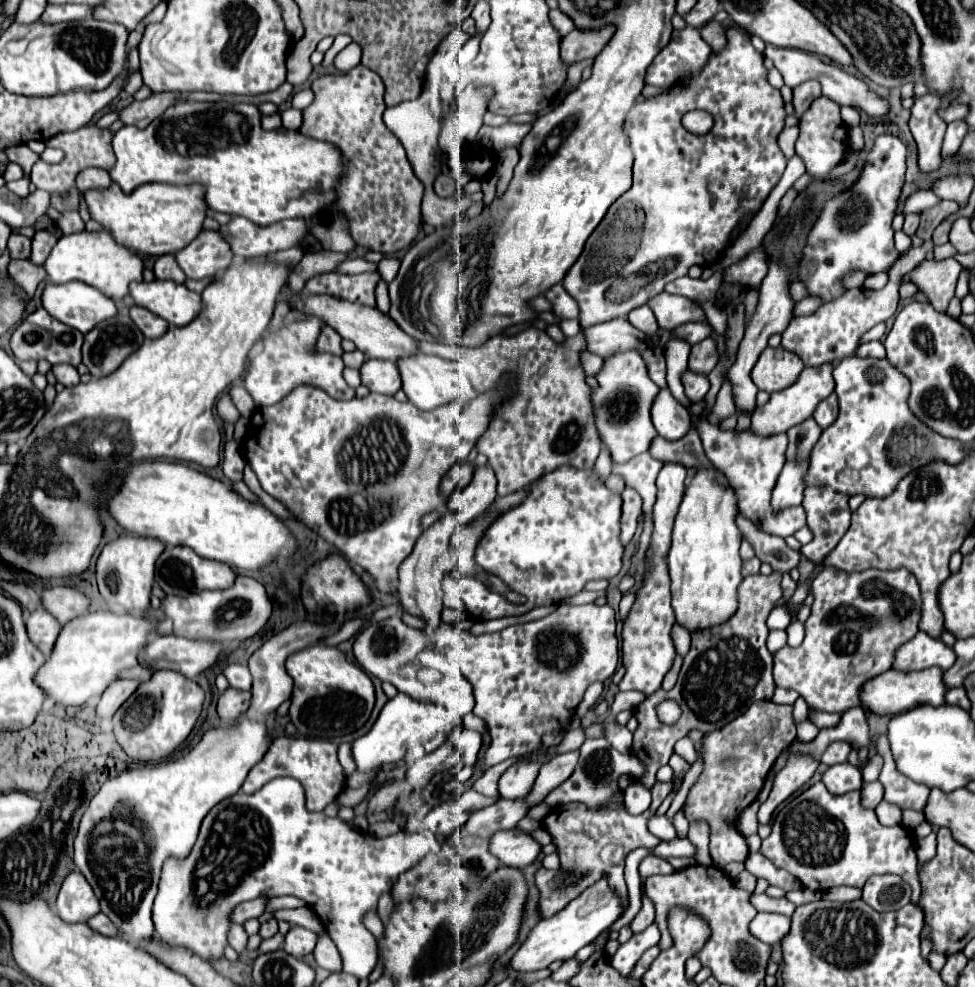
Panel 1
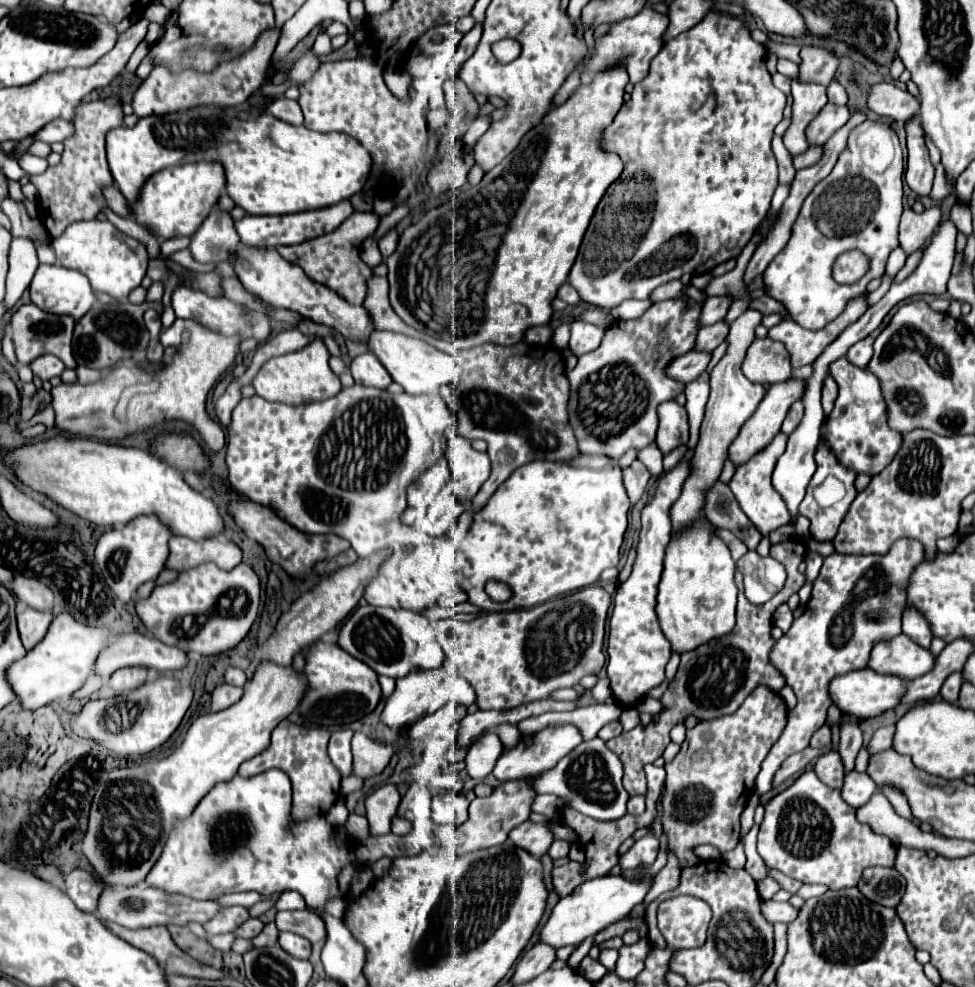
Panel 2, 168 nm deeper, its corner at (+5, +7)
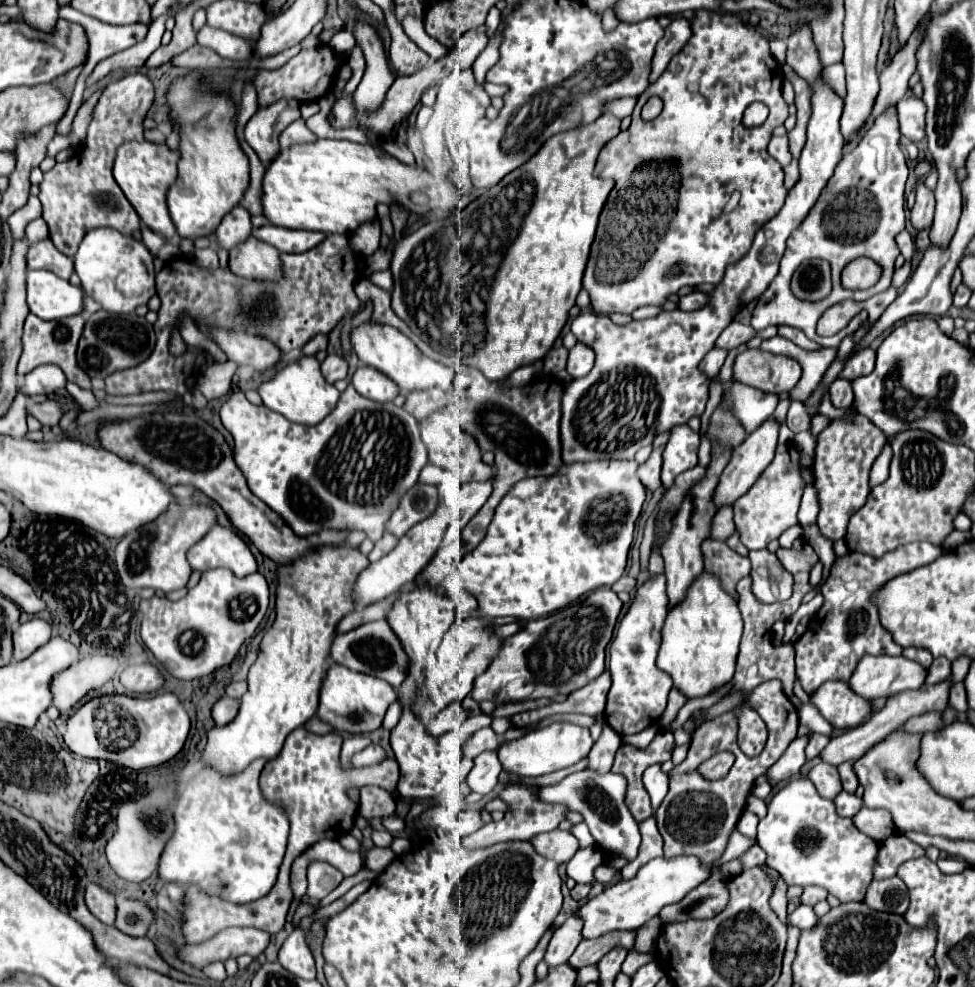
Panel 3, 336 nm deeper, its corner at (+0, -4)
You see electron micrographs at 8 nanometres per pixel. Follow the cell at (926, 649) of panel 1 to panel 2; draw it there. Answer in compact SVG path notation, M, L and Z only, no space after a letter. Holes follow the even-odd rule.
M902 633L894 639L878 641L868 667L878 673L896 673L902 679L916 679L932 671L934 663L936 655L930 653L930 649L920 647Z

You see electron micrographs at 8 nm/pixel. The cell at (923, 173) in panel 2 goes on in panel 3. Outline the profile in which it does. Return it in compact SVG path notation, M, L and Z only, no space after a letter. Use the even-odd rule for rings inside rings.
M923 182L917 184L917 200L911 208L911 224L917 232L921 230L927 230L933 222L933 208L935 208L935 198L933 198L933 192L925 188Z

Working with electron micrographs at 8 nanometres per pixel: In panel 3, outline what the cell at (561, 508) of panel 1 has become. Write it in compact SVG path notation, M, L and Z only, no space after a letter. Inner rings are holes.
M635 460L575 462L561 466L553 476L535 476L515 484L497 506L485 540L457 564L465 590L479 602L479 612L489 618L515 616L519 620L535 620L569 606L595 588L613 586L623 576L635 520L647 498L647 488L637 478L637 468Z

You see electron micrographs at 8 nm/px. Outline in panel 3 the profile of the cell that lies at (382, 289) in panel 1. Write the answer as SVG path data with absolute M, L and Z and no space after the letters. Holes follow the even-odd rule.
M389 270L375 272L369 280L371 280L373 284L377 284L379 288L383 288L383 290L391 290L391 286L393 286L393 276L391 276L391 272L389 272Z

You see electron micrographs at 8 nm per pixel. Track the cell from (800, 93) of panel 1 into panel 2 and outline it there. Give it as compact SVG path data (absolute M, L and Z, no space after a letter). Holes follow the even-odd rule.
M802 47L800 57L802 57L802 63L800 63L798 81L802 83L812 81L818 85L828 85L832 81L838 61L830 51L820 47Z

